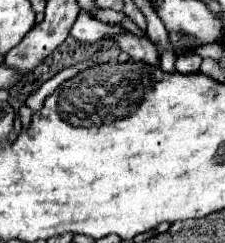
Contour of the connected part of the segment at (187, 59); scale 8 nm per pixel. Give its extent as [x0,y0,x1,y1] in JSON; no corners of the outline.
[175,54,201,74]

